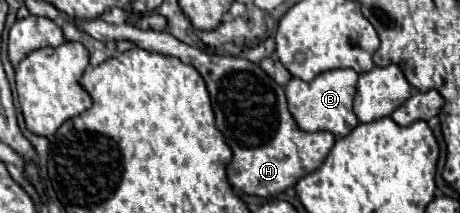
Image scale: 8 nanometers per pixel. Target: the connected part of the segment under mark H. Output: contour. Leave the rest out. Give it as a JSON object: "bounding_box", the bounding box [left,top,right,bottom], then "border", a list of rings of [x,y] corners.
{"bounding_box":[73,19,335,197],"border":[[[73,19],[77,29],[89,33],[99,41],[129,41],[145,51],[155,51],[163,55],[179,57],[183,63],[193,65],[205,79],[207,89],[211,93],[213,111],[217,119],[217,127],[225,135],[229,147],[233,149],[233,161],[227,167],[229,181],[235,189],[247,195],[259,197],[275,197],[283,193],[287,187],[293,187],[301,177],[315,171],[331,151],[335,143],[335,135],[329,131],[307,133],[301,131],[295,123],[293,115],[287,109],[285,91],[277,85],[257,63],[251,63],[243,57],[221,57],[209,55],[197,47],[191,47],[179,39],[175,39],[167,31],[143,31],[133,23],[111,25],[103,19],[81,21]]]}

